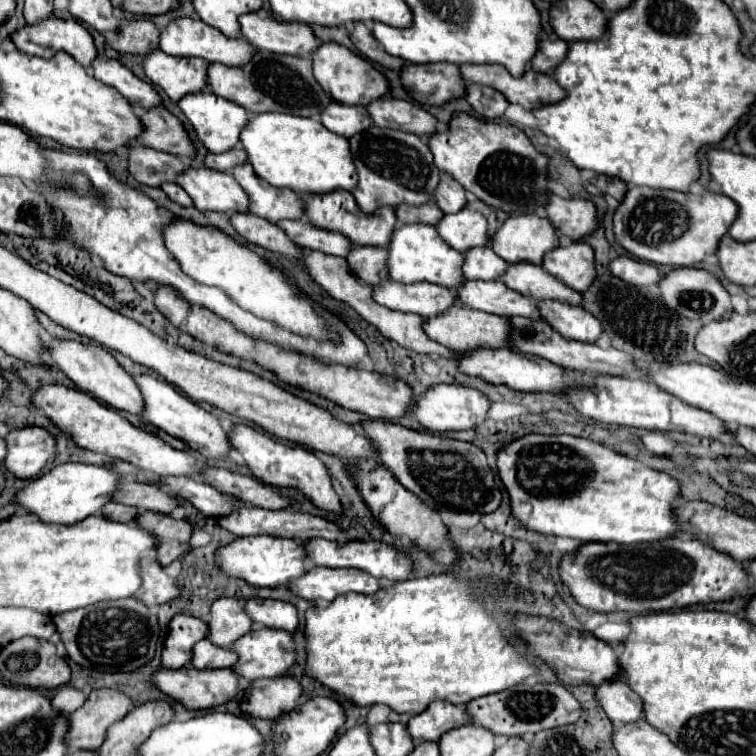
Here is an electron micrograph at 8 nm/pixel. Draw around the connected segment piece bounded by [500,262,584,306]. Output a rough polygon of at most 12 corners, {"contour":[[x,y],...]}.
{"contour":[[510,264],[500,278],[534,300],[582,306],[582,294],[540,266]]}

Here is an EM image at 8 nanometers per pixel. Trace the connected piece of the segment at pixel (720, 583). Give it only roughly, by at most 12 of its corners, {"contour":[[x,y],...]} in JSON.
{"contour":[[684,536],[582,544],[560,560],[594,612],[664,612],[748,590]]}

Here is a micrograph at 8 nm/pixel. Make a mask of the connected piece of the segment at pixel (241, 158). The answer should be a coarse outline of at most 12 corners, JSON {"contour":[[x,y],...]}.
{"contour":[[242,146],[224,152],[208,154],[206,166],[230,172],[248,162]]}

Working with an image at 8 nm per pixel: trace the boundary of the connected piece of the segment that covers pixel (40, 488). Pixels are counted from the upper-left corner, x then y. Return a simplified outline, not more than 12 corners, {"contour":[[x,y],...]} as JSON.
{"contour":[[60,464],[30,480],[14,504],[42,522],[100,514],[120,478]]}

